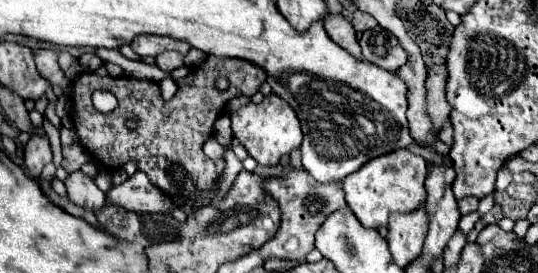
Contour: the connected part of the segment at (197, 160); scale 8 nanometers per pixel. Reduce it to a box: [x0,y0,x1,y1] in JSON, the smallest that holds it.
[70,56,264,200]

